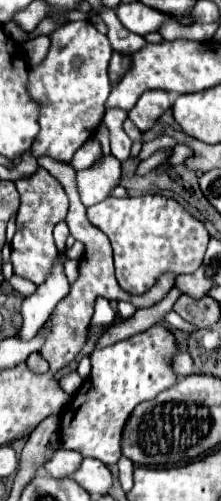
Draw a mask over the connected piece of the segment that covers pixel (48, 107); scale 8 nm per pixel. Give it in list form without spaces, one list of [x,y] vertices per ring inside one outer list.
[[[88,21],[66,23],[52,35],[46,59],[28,71],[28,95],[40,107],[40,133],[34,139],[32,155],[36,159],[46,155],[60,163],[70,163],[72,155],[94,137],[96,127],[104,119],[106,99],[112,91],[108,77],[112,45],[108,37],[98,33]]]

